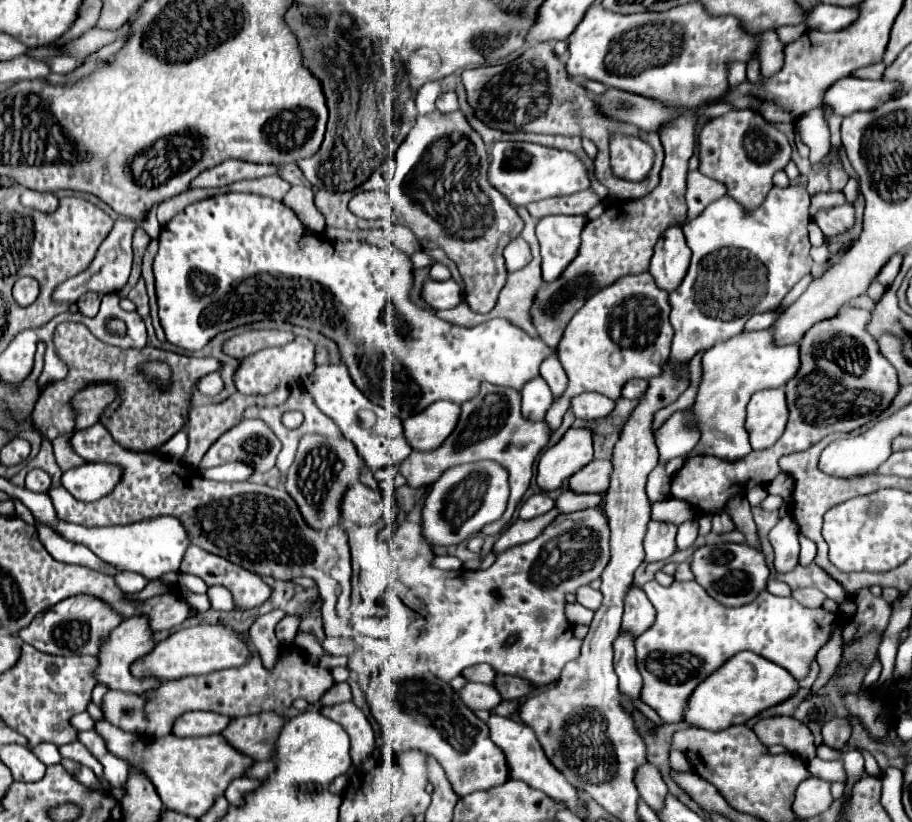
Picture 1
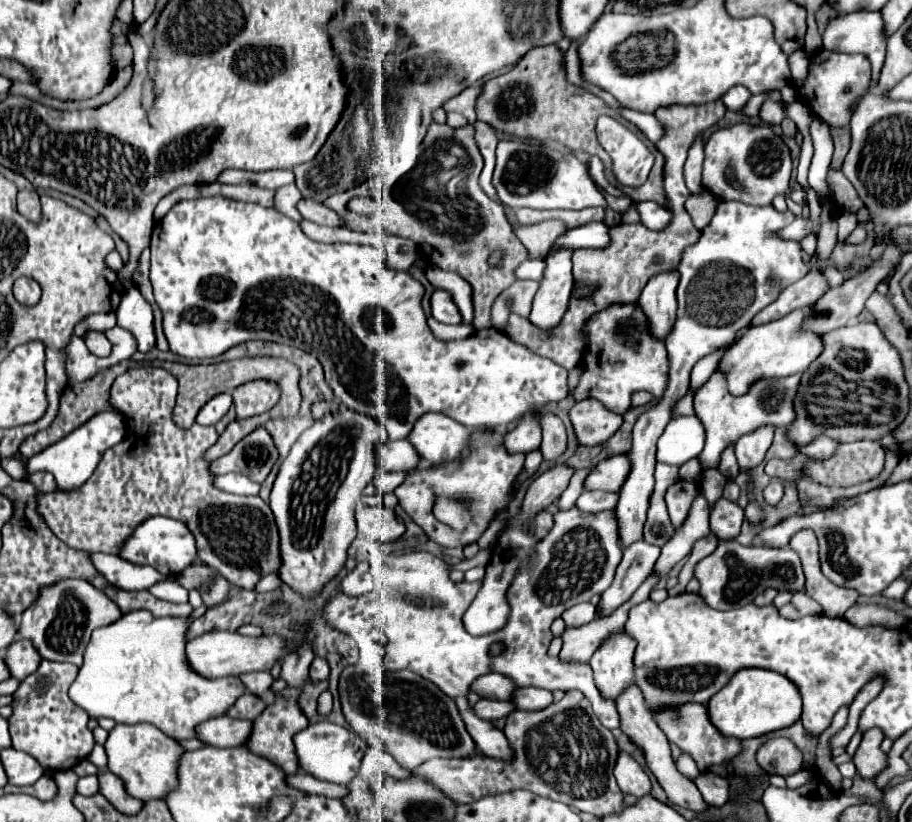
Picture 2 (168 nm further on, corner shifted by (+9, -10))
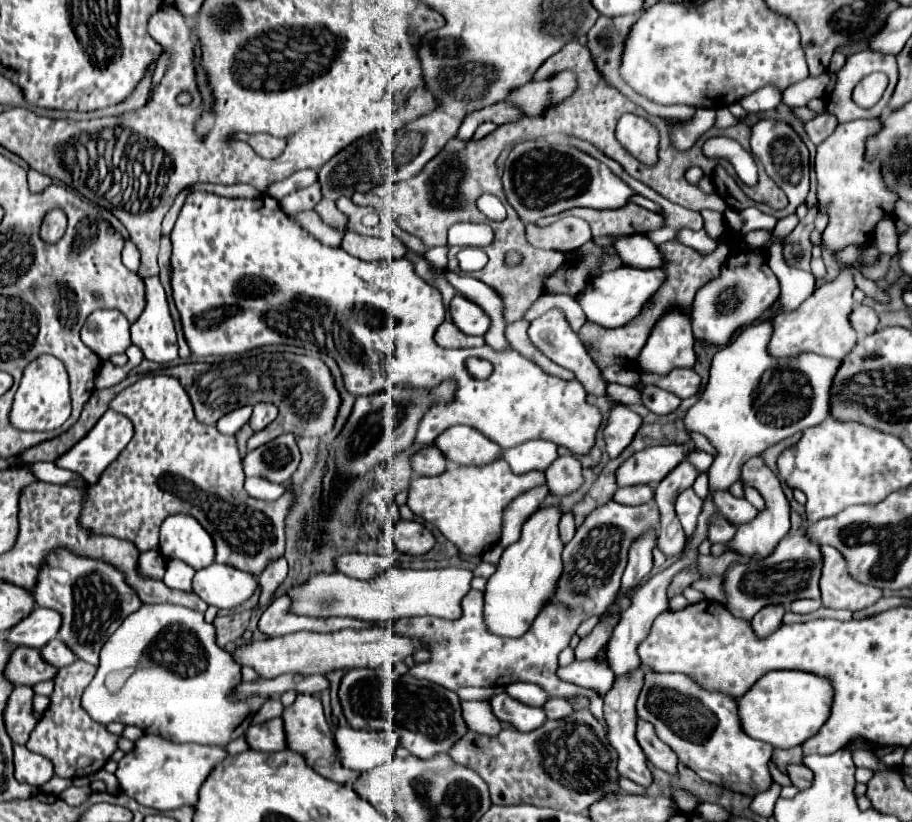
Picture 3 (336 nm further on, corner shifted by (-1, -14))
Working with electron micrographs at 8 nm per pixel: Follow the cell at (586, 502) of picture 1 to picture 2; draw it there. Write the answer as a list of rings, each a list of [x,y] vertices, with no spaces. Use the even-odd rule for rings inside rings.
[[[585,490],[577,506],[585,512],[601,512],[601,510],[613,510],[617,506],[619,492],[603,492],[603,490]]]

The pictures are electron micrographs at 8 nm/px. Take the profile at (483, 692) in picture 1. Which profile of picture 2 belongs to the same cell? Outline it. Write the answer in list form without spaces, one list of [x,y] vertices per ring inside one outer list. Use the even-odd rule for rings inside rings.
[[[481,698],[475,706],[473,706],[475,714],[485,718],[485,720],[499,720],[499,718],[507,718],[509,712],[515,712],[515,704],[511,702],[503,702],[503,700],[487,700]]]

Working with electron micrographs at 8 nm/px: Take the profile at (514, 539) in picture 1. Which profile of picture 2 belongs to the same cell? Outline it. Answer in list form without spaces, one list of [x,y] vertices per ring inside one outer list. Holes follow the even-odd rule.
[[[591,468],[576,470],[570,479],[570,483],[561,494],[558,506],[559,510],[568,510],[575,505],[576,500],[583,492],[583,482],[587,475],[592,471]]]

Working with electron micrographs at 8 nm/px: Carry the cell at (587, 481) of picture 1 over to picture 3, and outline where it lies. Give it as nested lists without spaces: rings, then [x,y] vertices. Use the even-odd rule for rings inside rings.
[[[653,446],[635,452],[615,472],[617,486],[657,484],[673,470],[687,454],[687,446]]]

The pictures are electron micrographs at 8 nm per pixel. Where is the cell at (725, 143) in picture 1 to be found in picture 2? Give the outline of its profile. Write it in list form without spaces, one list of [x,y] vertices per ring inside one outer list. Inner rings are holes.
[[[735,124],[721,128],[711,134],[705,144],[705,162],[703,162],[703,186],[721,200],[737,200],[753,206],[771,206],[775,196],[783,196],[791,180],[791,152],[787,144],[769,128],[755,124]],[[727,166],[735,168],[741,190],[727,184],[723,172]]]

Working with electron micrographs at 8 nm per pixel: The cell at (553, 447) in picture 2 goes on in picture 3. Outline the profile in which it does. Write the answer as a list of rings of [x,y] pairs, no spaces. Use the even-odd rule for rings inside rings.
[[[561,454],[557,460],[545,470],[547,476],[547,486],[553,494],[569,494],[577,490],[583,482],[581,476],[581,462],[577,460],[575,454]]]

